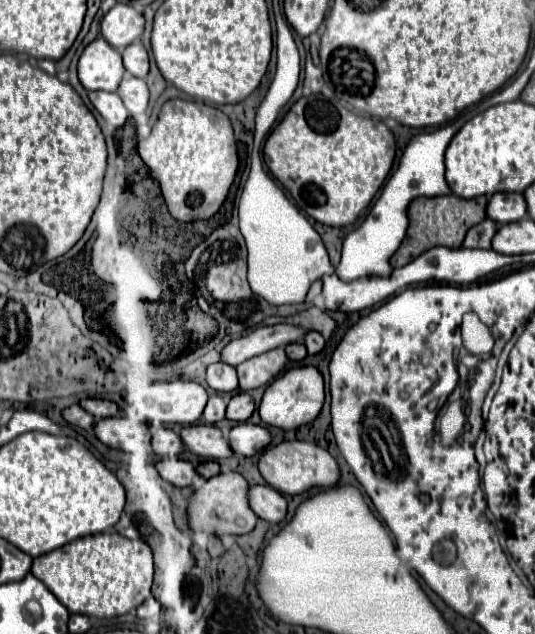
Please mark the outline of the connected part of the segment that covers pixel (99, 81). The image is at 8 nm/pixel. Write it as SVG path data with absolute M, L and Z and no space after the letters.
M102 36L90 42L78 60L78 78L86 90L116 92L124 72L122 54Z

